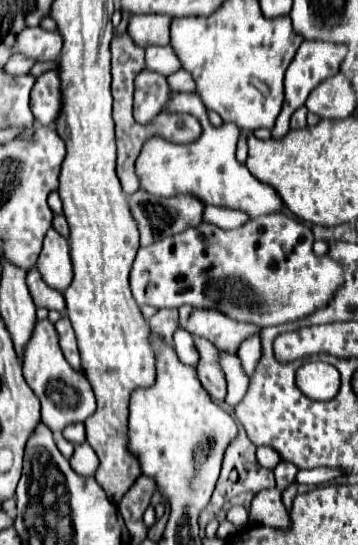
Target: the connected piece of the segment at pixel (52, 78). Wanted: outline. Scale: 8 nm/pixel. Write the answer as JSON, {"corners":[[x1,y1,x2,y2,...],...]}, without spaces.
{"corners":[[45,72,37,78,31,92,31,110,41,126,53,126,61,110,61,82,57,72]]}

